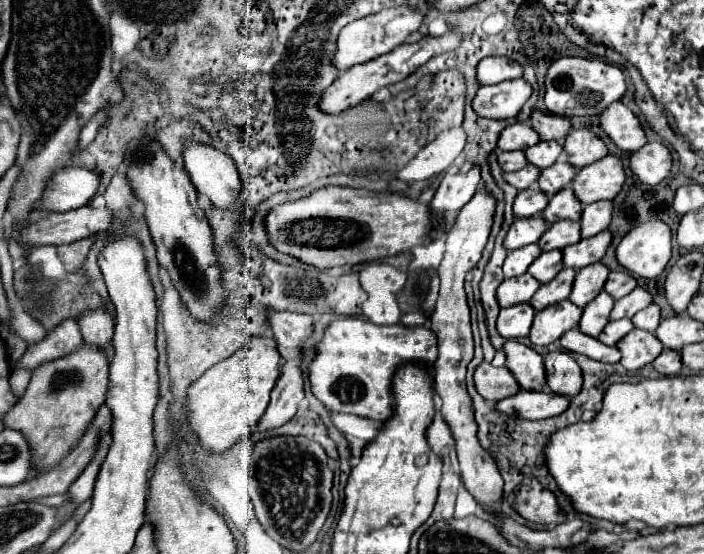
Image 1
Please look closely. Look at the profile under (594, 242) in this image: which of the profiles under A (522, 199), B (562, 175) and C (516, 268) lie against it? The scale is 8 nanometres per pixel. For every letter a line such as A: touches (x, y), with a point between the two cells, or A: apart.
A: apart
B: apart
C: apart

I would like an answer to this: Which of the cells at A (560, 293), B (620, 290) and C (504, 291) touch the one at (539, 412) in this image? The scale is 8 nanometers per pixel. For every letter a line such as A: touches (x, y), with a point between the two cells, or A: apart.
A: apart
B: apart
C: apart

